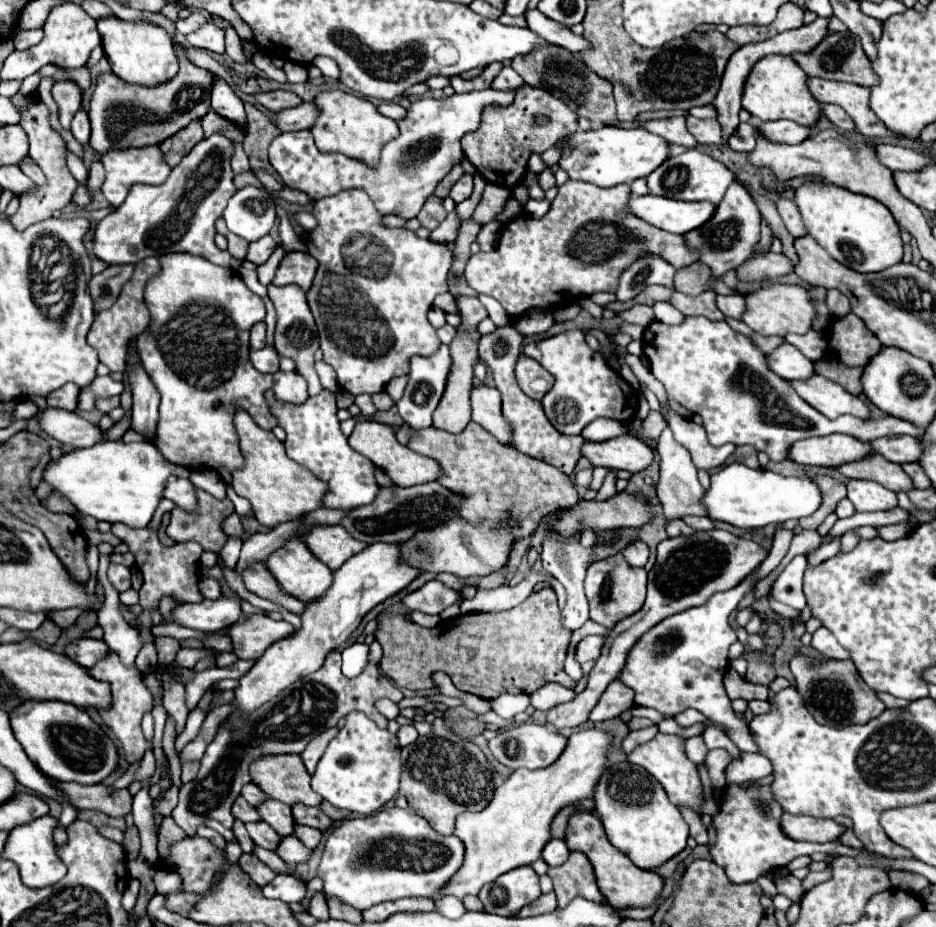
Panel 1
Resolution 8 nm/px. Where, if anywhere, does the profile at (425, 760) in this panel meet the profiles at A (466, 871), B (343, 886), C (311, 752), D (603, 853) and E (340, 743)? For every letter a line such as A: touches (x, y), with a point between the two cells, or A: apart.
A: touches (474, 811)
B: touches (428, 822)
C: apart
D: apart
E: touches (401, 771)

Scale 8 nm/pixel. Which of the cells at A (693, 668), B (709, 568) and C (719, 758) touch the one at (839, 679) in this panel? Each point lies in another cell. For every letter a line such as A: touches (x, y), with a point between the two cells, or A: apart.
A: apart
B: apart
C: apart

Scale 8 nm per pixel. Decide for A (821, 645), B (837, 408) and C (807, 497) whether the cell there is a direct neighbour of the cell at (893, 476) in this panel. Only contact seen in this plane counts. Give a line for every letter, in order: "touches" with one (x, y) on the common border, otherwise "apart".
A: apart
B: apart
C: apart

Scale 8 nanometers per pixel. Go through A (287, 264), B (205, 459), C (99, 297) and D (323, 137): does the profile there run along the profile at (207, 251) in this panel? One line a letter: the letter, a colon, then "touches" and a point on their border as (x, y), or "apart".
A: apart
B: touches (200, 256)
C: touches (121, 263)
D: apart

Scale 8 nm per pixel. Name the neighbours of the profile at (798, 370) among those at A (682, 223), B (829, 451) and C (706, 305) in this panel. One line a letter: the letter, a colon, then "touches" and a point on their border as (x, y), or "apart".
A: apart
B: apart
C: apart

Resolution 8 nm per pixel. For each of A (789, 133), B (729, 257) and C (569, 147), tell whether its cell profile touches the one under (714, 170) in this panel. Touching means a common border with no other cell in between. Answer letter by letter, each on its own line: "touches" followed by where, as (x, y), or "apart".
A: apart
B: touches (725, 192)
C: touches (658, 167)

